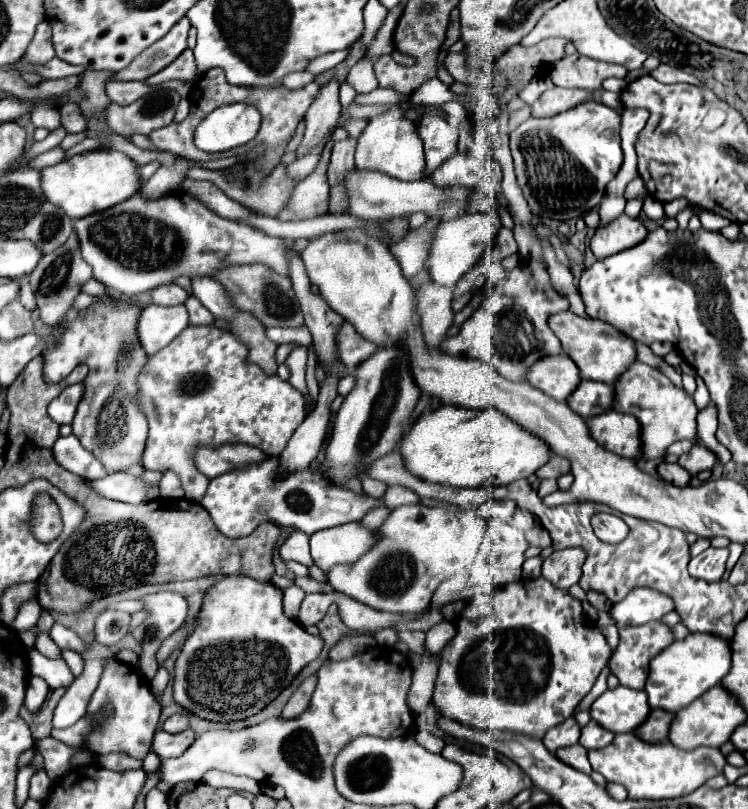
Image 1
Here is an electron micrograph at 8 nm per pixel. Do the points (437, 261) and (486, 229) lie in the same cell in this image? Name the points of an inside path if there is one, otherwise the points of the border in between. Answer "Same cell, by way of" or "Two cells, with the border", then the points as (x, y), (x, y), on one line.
Same cell, by way of (462, 243)

